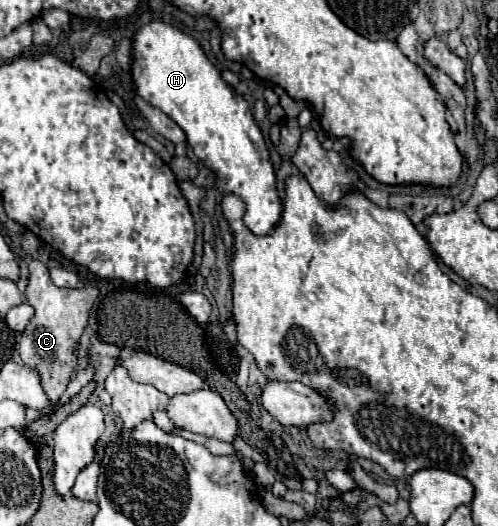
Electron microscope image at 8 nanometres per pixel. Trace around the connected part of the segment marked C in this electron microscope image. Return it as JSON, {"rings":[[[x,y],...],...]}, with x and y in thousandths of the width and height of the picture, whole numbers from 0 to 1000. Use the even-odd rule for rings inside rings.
{"rings":[[[66,492],[58,500],[58,542],[50,549],[50,565],[54,565],[54,576],[70,587],[70,599],[42,637],[38,675],[50,694],[78,705],[82,732],[106,762],[118,759],[118,751],[131,743],[139,728],[139,713],[155,690],[147,663],[171,629],[179,595],[195,561],[199,553],[191,546],[122,549],[102,534],[98,511],[82,496]]]}

